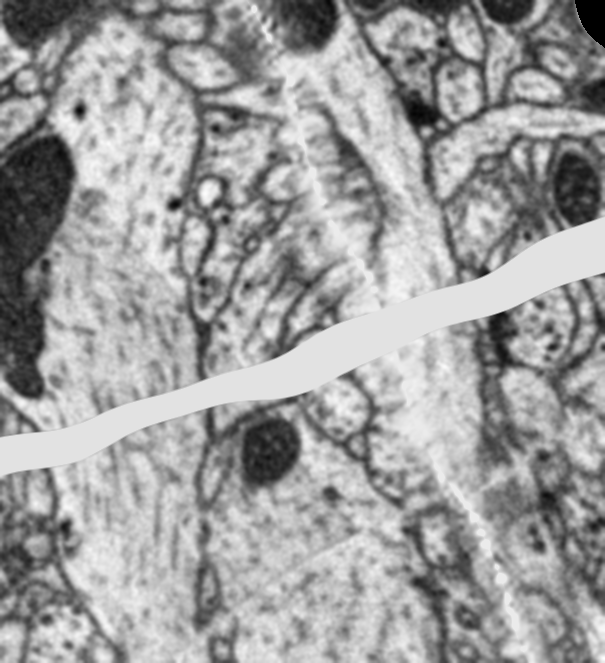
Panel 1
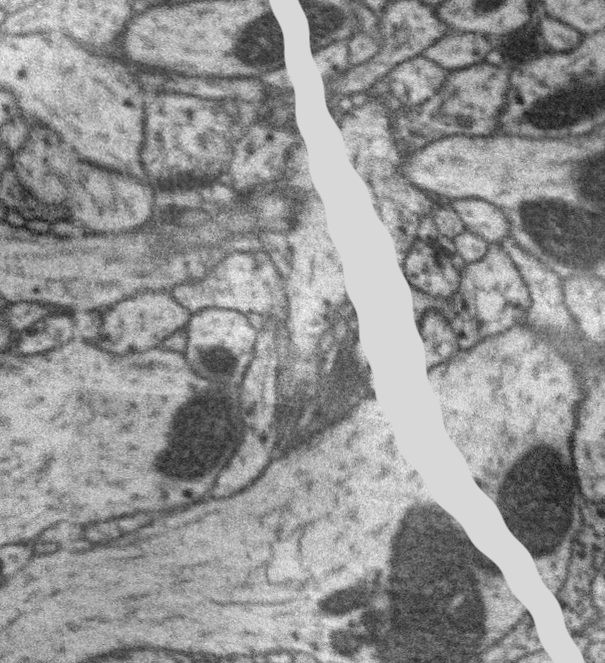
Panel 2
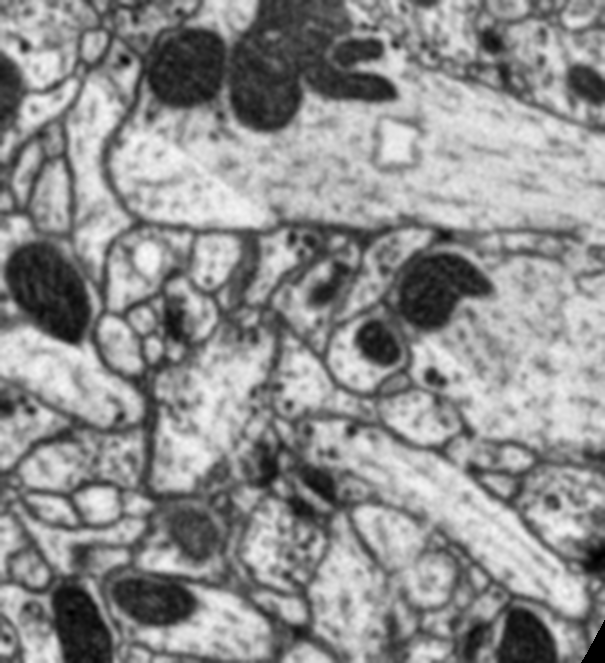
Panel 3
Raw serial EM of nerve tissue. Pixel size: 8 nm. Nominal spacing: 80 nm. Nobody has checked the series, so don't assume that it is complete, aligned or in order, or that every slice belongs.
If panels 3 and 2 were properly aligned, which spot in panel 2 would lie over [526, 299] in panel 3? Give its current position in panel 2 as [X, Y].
[98, 476]

